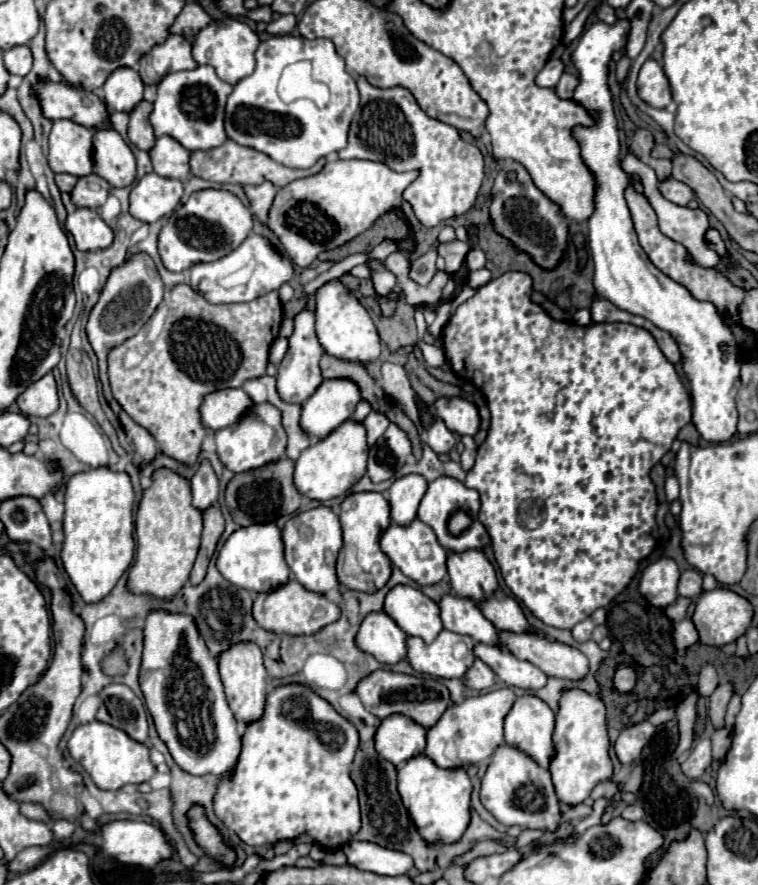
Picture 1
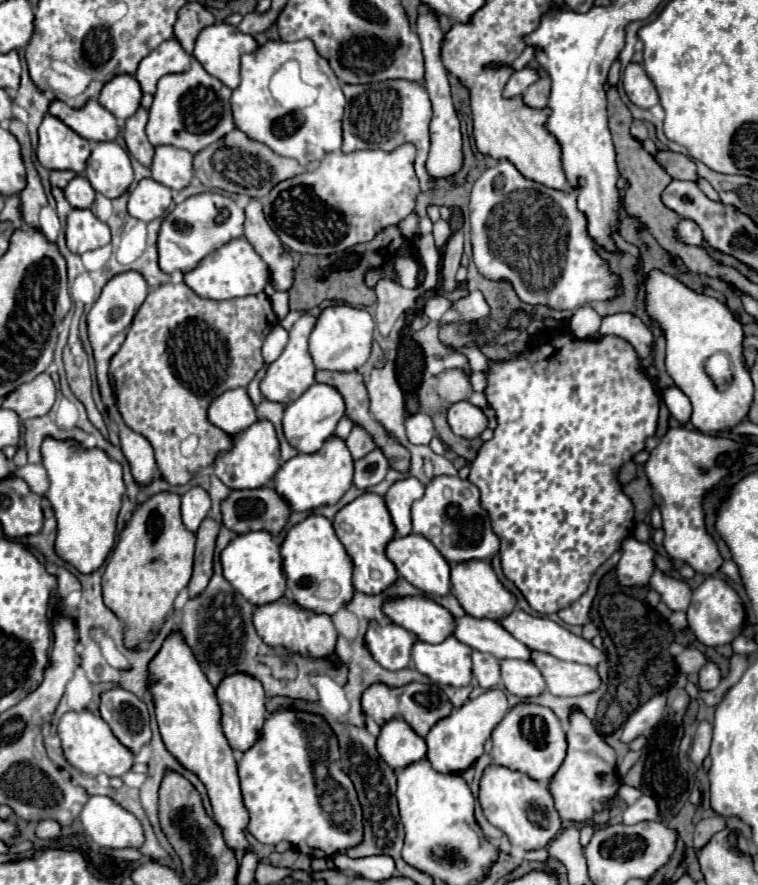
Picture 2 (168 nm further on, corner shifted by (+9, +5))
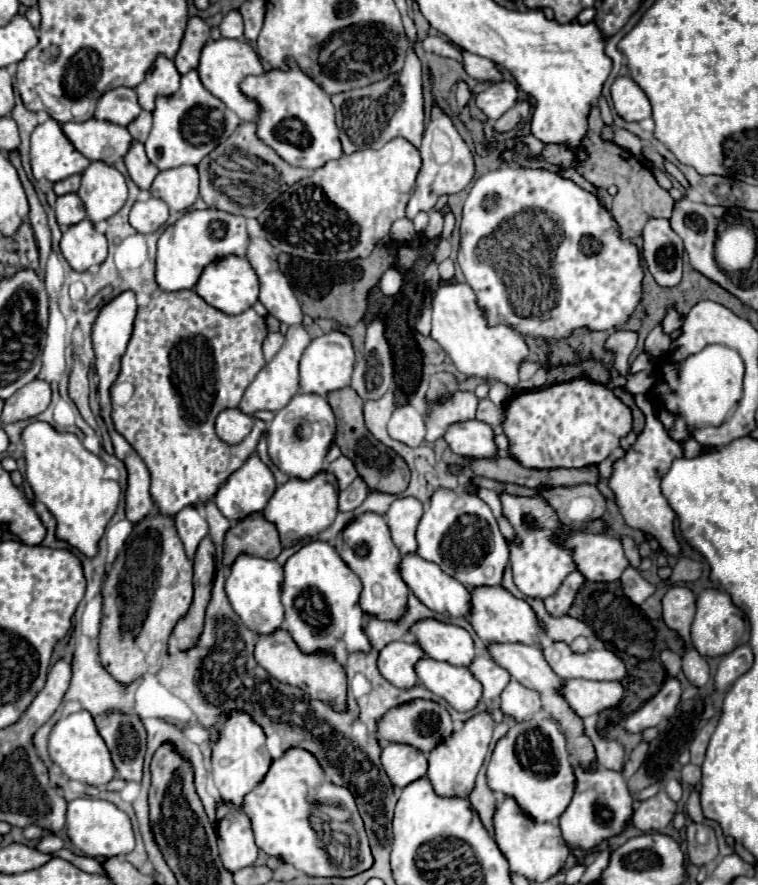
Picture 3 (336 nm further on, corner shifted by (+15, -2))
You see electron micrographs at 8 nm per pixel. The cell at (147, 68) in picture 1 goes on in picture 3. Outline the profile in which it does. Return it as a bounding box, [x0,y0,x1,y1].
[135,56,179,112]

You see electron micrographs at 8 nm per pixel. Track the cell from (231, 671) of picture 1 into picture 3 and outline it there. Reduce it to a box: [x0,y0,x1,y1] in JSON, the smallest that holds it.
[211,712,273,810]

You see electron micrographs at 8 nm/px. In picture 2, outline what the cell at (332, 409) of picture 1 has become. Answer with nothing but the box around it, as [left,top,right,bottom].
[283,383,345,453]

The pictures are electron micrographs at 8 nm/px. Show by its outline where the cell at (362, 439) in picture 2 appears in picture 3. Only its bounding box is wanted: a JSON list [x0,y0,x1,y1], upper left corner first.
[325,456,357,490]

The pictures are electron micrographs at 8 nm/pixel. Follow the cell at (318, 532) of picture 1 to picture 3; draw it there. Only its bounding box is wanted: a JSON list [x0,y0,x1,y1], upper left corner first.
[283,542,371,654]

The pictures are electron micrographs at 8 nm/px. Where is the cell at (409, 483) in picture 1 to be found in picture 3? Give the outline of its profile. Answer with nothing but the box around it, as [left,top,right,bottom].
[387,498,423,556]

